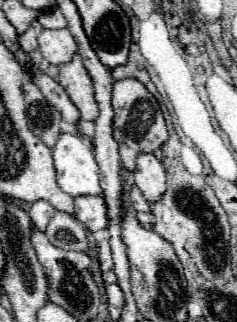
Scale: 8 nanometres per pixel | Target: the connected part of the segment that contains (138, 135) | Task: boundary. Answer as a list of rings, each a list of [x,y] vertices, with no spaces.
[[[133,78],[119,80],[113,84],[113,110],[115,110],[115,120],[113,120],[113,136],[115,142],[119,144],[119,154],[121,154],[121,164],[125,170],[135,172],[135,160],[139,152],[155,152],[159,146],[167,142],[167,128],[165,120],[161,114],[161,108],[157,100],[147,92],[147,88]]]

